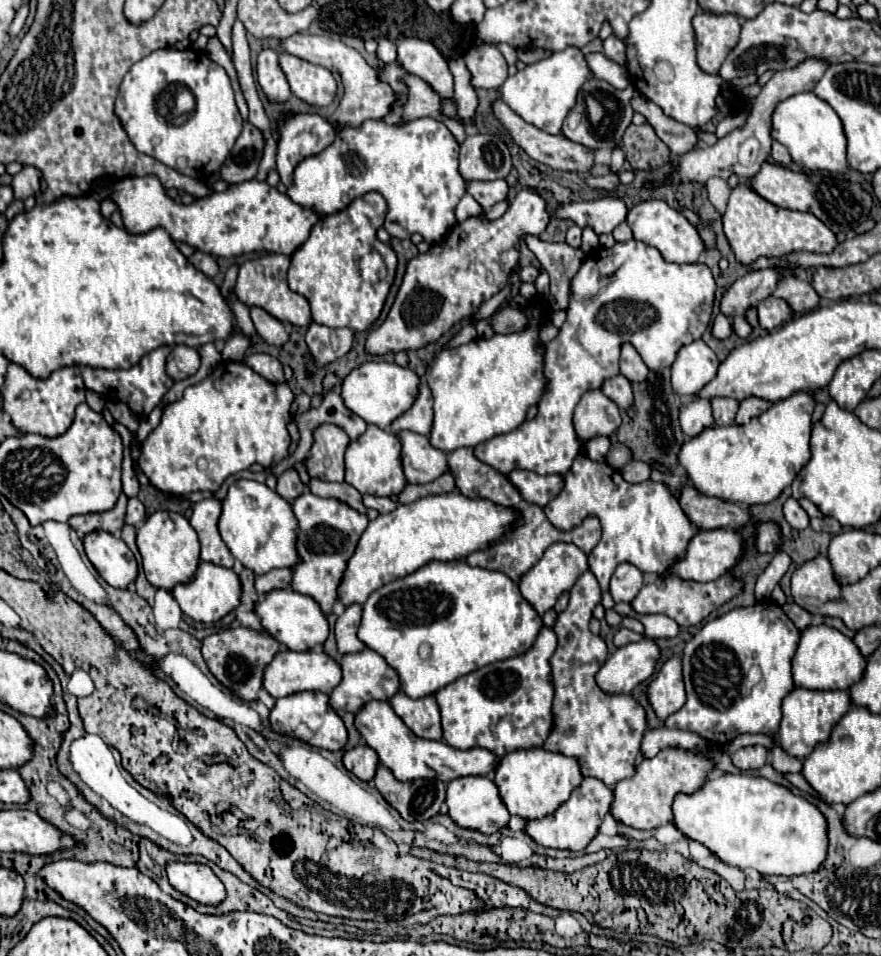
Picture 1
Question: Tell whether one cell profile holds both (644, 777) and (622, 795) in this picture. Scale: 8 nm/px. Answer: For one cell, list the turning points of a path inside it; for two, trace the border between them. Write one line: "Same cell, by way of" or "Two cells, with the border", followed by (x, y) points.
Same cell, by way of (639, 793)

